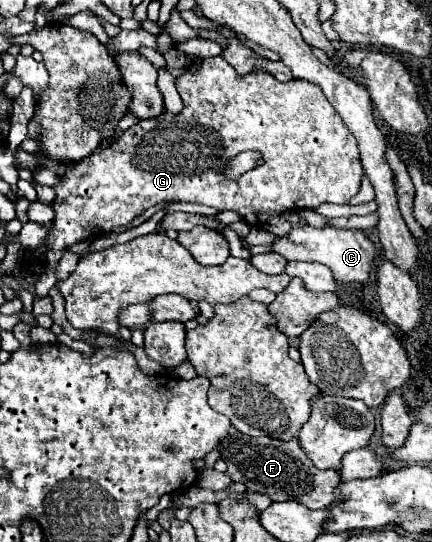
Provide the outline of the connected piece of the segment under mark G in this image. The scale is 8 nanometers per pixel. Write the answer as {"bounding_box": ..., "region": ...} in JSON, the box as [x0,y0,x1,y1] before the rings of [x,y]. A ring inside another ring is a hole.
{"bounding_box":[49,58,363,250],"region":[[[205,58],[199,66],[199,72],[185,72],[181,78],[177,78],[177,90],[183,98],[183,110],[181,114],[173,116],[169,112],[163,112],[159,118],[153,120],[141,120],[139,124],[135,124],[133,128],[129,128],[127,132],[123,132],[119,136],[117,142],[109,144],[109,146],[101,146],[99,150],[95,150],[91,156],[83,158],[77,164],[69,164],[67,172],[63,176],[63,182],[59,186],[55,186],[57,198],[53,202],[53,210],[55,210],[55,220],[51,224],[51,234],[49,234],[49,250],[65,250],[85,238],[89,238],[93,232],[111,232],[111,228],[115,226],[125,226],[129,224],[135,216],[143,214],[147,208],[161,204],[161,202],[197,202],[197,204],[205,204],[205,206],[215,206],[219,210],[233,210],[237,212],[245,222],[249,222],[251,226],[261,226],[267,224],[273,216],[283,214],[285,210],[303,210],[303,208],[317,208],[323,202],[333,202],[333,204],[347,204],[349,198],[353,198],[359,192],[359,184],[363,178],[363,166],[361,166],[361,158],[359,158],[359,150],[357,150],[357,142],[351,136],[351,132],[343,126],[339,114],[335,112],[335,108],[327,102],[327,98],[323,98],[323,92],[319,90],[319,86],[307,82],[307,80],[291,80],[291,82],[279,82],[277,78],[273,78],[269,72],[259,72],[259,74],[247,74],[243,78],[239,78],[235,74],[235,70],[221,58]],[[245,150],[259,150],[263,154],[265,164],[261,168],[249,170],[247,174],[243,174],[237,182],[231,182],[223,176],[223,164],[225,160],[237,156],[239,152]]]}

